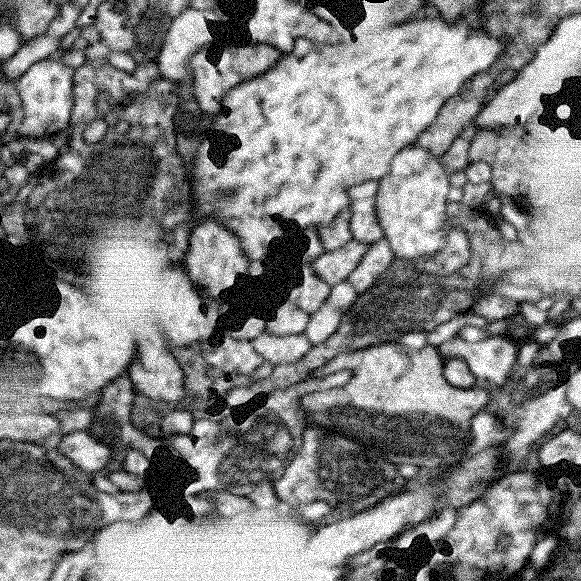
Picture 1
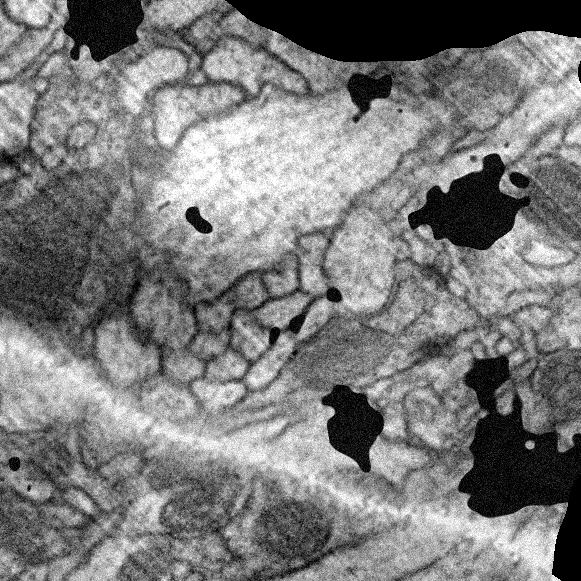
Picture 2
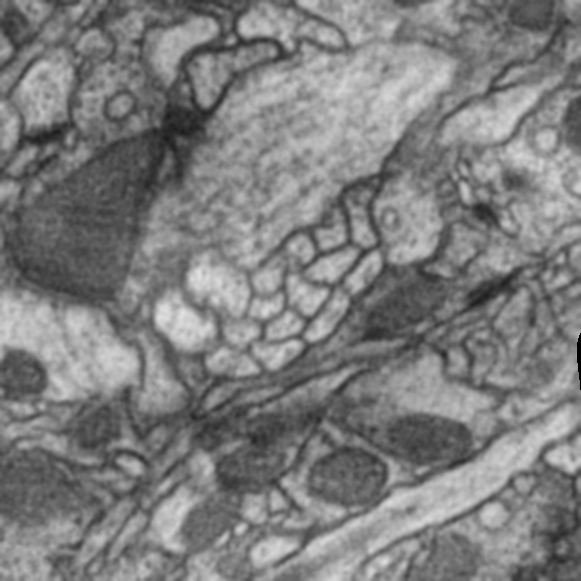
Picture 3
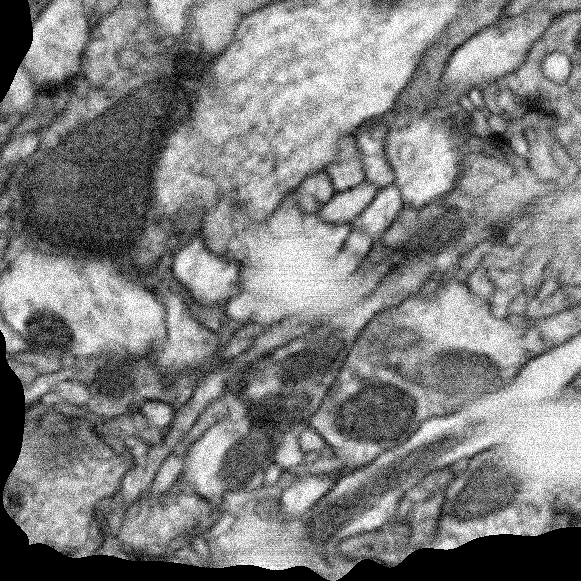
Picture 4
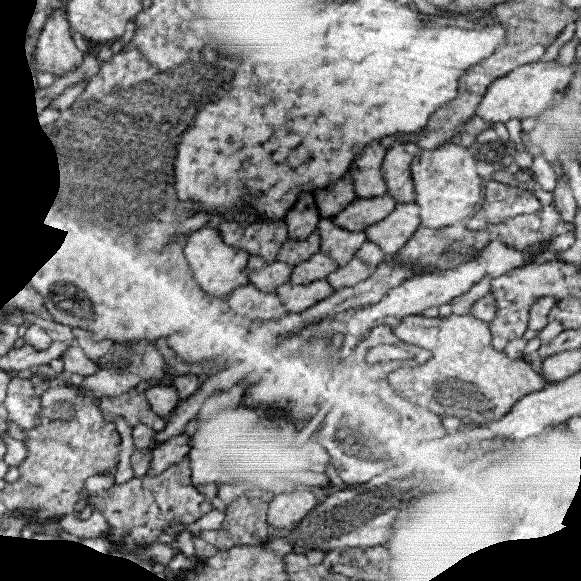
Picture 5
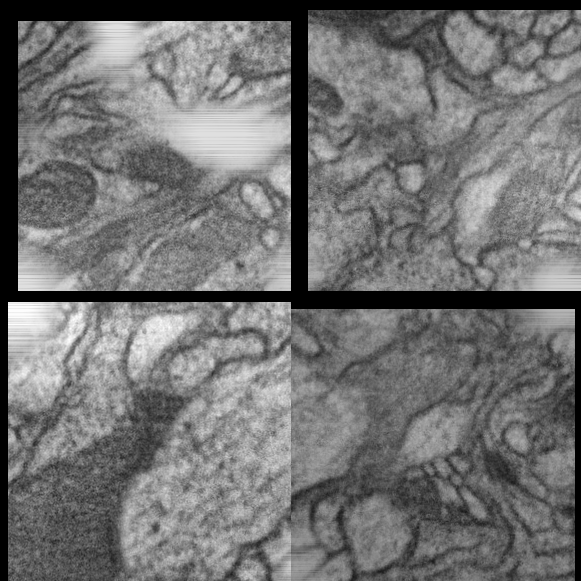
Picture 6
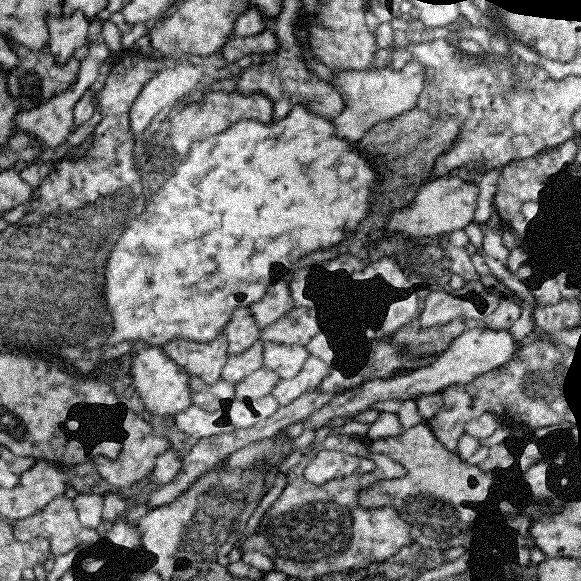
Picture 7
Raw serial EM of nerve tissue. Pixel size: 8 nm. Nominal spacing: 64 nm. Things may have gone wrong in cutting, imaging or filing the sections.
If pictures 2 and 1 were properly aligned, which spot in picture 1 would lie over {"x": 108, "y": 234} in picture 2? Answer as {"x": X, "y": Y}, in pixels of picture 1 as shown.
{"x": 156, "y": 202}

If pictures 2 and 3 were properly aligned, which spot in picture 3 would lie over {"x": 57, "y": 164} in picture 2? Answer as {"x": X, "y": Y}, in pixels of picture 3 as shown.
{"x": 99, "y": 137}

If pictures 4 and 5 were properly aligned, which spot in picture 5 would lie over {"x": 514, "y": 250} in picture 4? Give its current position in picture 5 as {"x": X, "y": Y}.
{"x": 524, "y": 285}

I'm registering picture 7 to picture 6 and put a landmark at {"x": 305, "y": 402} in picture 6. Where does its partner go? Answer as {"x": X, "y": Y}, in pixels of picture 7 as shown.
{"x": 324, "y": 160}

